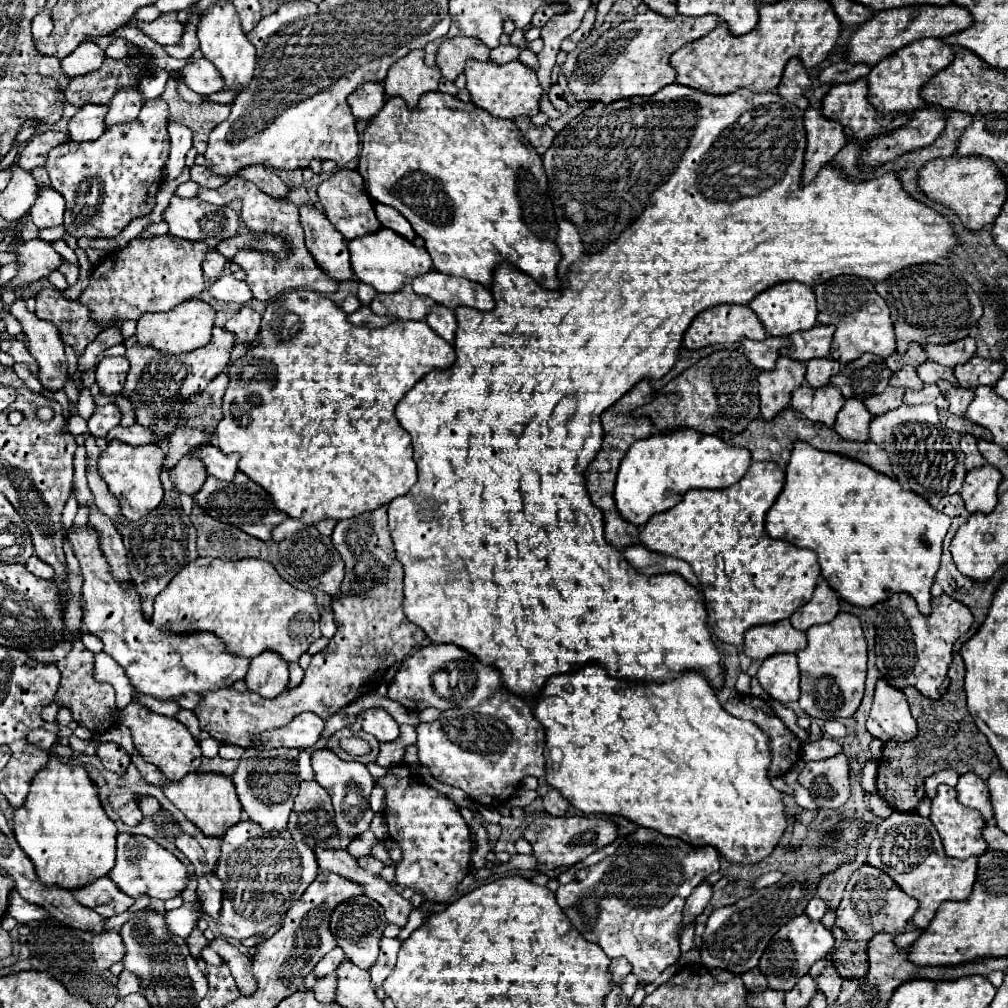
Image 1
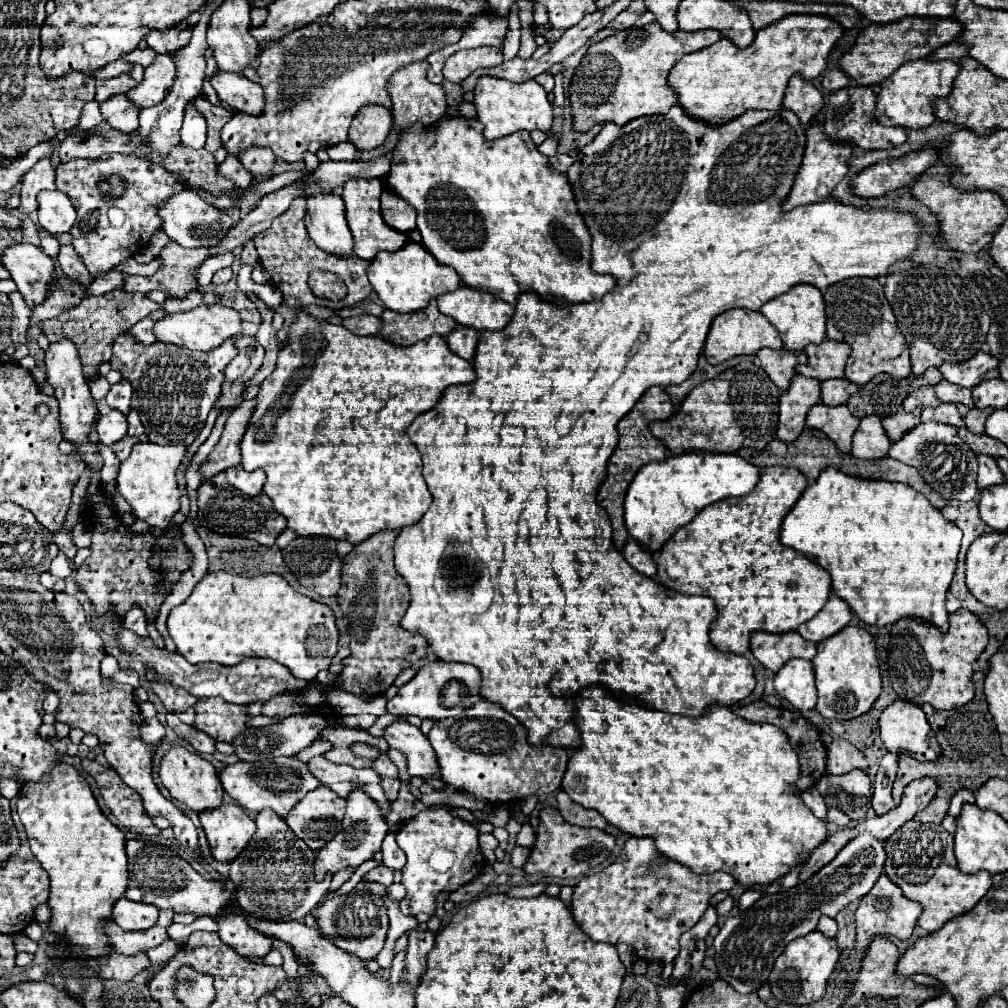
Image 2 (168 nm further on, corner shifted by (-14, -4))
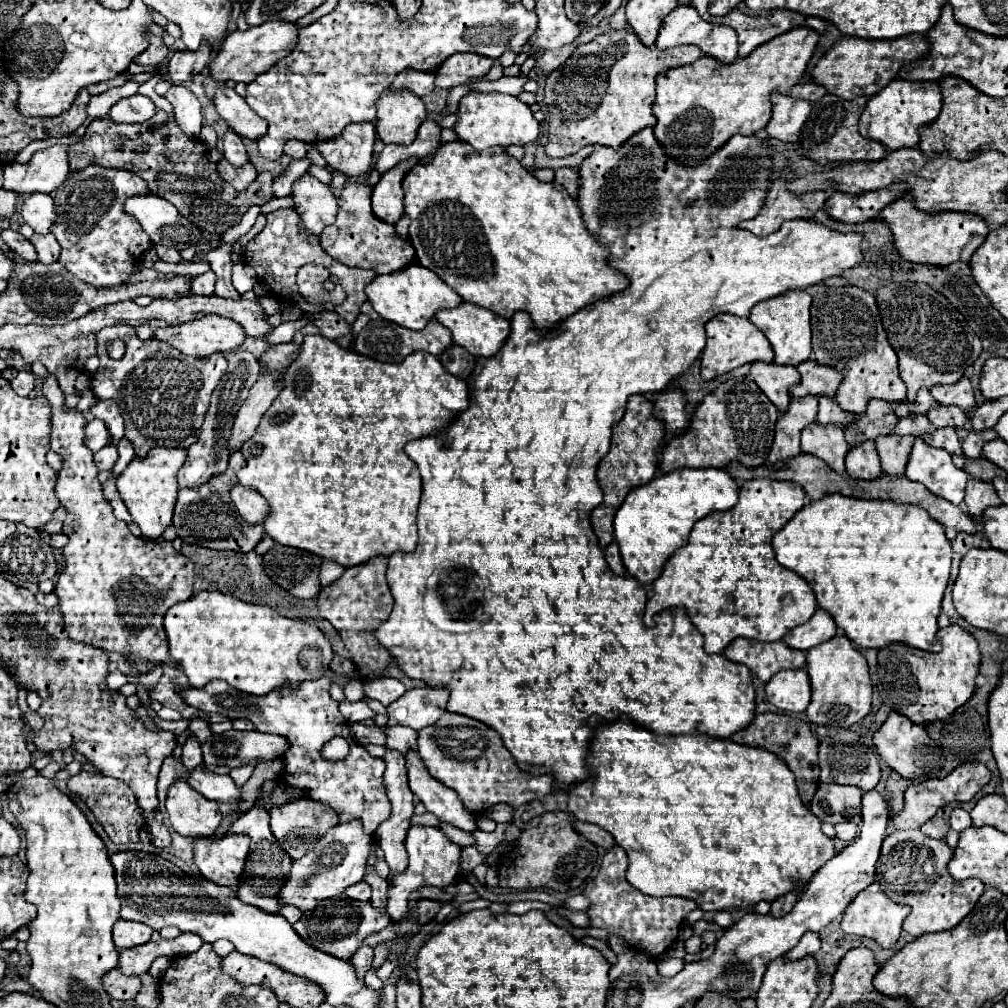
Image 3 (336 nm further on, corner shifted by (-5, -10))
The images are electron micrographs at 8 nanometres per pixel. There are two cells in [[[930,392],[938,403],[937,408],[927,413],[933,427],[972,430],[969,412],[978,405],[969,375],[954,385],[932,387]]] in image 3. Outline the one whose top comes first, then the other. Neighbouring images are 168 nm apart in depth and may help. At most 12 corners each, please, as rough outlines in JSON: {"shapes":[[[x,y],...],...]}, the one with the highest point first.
{"shapes":[[[969,375],[954,385],[932,387],[938,405],[960,407],[978,406]],[[938,405],[927,413],[936,428],[972,430],[969,413]]]}

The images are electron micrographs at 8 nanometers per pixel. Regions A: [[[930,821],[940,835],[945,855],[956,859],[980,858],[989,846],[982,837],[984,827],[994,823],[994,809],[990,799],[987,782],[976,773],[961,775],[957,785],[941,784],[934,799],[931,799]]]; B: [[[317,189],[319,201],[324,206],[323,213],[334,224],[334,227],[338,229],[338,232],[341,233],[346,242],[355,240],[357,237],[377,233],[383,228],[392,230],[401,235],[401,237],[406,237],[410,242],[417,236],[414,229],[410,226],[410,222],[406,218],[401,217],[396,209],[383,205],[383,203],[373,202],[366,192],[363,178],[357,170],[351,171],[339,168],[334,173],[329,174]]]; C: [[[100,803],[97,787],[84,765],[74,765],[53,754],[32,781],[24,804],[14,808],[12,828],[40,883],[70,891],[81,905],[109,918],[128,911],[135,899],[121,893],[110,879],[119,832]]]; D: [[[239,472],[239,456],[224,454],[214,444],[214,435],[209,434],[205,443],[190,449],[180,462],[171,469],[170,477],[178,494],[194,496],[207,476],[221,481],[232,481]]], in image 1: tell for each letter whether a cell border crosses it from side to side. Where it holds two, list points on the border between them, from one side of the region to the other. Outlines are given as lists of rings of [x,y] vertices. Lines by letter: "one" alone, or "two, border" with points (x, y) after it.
A: two, border (955, 786), (957, 800), (961, 804), (975, 808), (988, 822)
B: two, border (373, 202), (372, 211), (383, 227)
C: two, border (108, 876), (98, 877), (89, 884), (70, 891)
D: two, border (213, 443), (202, 445), (195, 452), (203, 462), (207, 475)

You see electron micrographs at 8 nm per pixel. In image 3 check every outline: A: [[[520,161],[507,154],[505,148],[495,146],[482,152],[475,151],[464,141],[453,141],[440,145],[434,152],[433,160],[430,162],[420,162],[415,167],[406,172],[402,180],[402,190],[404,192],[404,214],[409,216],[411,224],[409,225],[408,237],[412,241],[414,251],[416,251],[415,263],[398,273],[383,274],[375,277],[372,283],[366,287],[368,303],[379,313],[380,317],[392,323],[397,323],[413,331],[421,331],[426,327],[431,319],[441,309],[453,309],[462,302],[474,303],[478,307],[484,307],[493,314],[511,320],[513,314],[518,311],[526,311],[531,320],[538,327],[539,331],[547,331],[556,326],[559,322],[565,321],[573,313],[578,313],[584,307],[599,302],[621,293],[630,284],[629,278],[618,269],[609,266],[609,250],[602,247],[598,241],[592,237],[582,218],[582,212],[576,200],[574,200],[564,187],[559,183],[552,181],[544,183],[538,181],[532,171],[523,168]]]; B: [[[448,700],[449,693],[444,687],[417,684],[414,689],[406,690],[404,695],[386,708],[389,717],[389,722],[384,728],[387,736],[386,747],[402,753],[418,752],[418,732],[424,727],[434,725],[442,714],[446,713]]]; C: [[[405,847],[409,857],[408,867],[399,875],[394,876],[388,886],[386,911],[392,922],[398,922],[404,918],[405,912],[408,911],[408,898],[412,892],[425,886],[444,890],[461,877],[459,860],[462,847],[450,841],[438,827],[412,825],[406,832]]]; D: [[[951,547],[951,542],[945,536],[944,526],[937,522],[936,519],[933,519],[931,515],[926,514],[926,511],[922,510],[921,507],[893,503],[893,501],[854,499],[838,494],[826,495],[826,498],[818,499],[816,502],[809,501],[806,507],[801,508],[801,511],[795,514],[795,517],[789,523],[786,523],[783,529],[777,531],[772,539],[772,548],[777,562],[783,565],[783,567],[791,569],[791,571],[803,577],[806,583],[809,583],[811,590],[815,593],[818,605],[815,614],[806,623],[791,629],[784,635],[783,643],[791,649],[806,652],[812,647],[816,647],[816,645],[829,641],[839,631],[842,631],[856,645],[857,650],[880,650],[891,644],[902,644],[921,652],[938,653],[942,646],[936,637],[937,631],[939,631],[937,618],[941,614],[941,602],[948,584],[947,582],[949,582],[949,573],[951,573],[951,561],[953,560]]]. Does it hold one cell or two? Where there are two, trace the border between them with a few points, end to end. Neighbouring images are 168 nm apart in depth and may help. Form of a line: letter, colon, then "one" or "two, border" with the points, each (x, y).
A: two, border (415, 263), (420, 263), (432, 270), (463, 301)
B: two, border (387, 725), (402, 725), (410, 727), (417, 732)
C: one
D: two, border (818, 608), (822, 608), (831, 617), (839, 630)

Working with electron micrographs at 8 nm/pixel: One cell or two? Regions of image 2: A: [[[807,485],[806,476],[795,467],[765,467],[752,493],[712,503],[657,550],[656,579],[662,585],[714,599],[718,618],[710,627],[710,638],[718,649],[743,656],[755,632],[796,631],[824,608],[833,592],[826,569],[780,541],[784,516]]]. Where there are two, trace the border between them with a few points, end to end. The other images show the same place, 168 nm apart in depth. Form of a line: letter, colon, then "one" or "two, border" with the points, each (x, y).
A: one

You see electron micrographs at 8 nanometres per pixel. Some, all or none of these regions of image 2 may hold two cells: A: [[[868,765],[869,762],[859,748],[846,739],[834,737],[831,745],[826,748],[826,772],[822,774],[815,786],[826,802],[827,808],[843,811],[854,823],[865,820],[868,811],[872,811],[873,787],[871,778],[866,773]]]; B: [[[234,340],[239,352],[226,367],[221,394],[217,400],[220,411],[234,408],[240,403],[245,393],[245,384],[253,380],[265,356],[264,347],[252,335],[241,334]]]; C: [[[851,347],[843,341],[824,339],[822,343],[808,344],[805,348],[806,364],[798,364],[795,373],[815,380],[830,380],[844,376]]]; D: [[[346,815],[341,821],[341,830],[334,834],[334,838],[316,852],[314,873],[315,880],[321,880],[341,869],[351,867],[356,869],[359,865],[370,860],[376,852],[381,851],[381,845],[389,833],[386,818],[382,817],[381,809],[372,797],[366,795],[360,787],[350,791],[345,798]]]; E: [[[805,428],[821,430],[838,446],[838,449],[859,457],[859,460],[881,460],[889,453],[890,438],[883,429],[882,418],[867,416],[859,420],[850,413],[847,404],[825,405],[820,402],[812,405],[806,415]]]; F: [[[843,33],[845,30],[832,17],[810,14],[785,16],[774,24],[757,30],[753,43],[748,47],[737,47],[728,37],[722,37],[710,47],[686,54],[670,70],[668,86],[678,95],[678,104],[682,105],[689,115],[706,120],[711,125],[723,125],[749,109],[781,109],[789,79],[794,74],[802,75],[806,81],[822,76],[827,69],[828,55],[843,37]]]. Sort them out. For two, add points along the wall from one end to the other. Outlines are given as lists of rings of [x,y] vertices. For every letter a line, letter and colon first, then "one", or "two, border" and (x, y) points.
A: two, border (865, 771), (861, 768), (852, 768), (848, 772), (841, 774), (826, 772)
B: one
C: one
D: one
E: two, border (860, 420), (851, 436), (851, 452)
F: one

